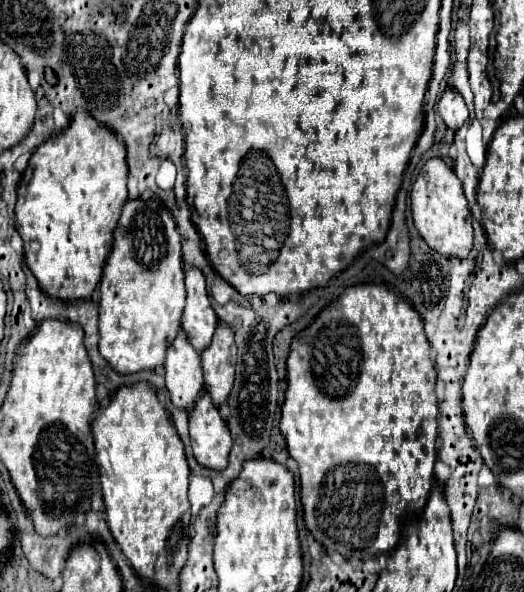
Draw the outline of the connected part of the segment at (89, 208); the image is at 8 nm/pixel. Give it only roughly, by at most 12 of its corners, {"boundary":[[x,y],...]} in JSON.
{"boundary":[[84,110],[34,150],[16,230],[44,294],[86,300],[128,200]]}

